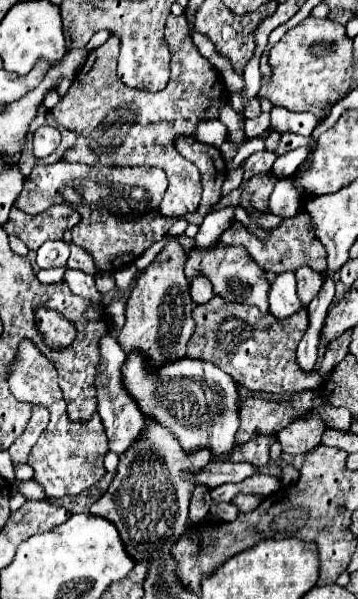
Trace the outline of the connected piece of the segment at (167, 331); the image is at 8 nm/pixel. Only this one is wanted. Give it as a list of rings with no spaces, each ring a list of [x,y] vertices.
[[[175,237],[169,239],[155,261],[145,269],[145,273],[139,275],[137,287],[127,301],[127,321],[117,341],[127,355],[131,351],[143,353],[151,369],[159,369],[169,361],[179,361],[187,357],[187,343],[195,331],[195,321],[191,317],[193,301],[189,295],[189,283],[183,273],[185,259],[187,251],[179,245]]]

